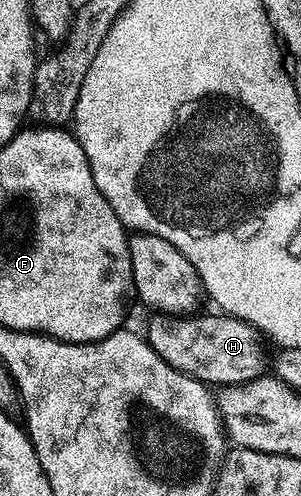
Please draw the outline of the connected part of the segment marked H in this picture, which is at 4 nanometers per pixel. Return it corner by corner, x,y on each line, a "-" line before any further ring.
211,311
205,317
201,315
173,315
170,313
153,312
148,321
146,340
148,346
170,367
204,382
209,387
225,385
241,385
263,374
266,361
263,334
250,323
237,317
229,317
219,311

